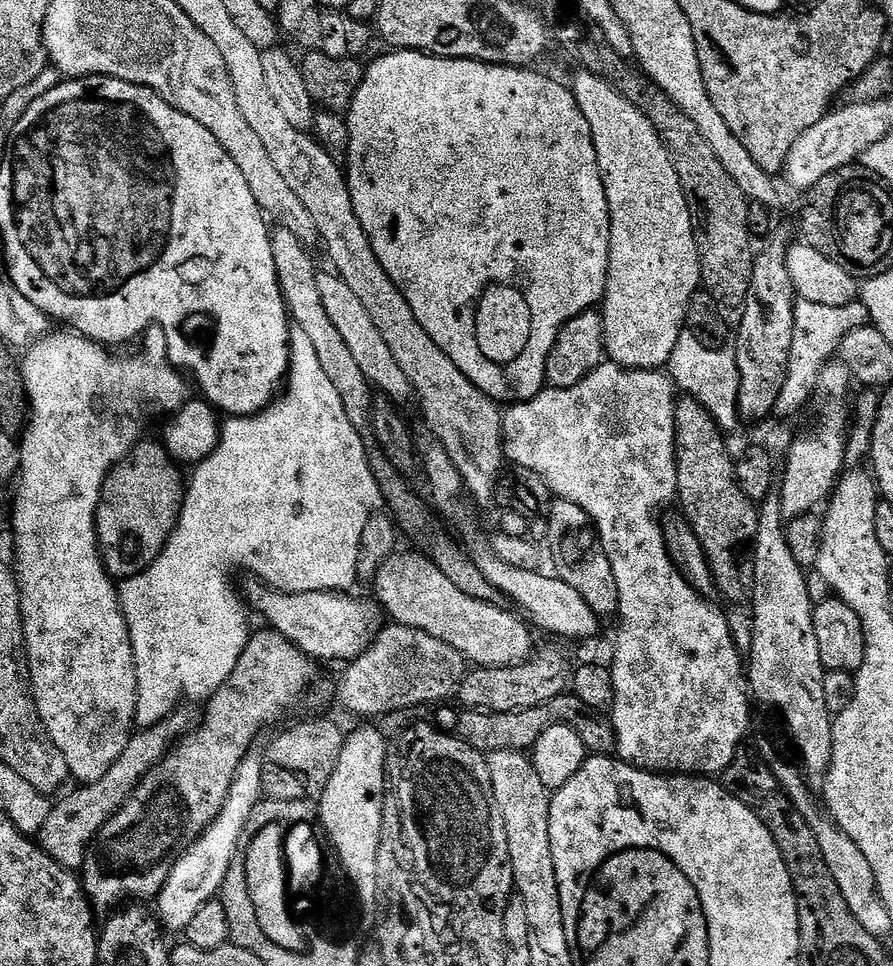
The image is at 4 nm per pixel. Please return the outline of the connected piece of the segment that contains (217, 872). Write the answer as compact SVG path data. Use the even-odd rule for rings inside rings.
M256 750L249 752L242 766L238 766L238 774L230 786L218 818L178 858L174 870L170 870L170 878L166 878L158 897L158 919L165 929L173 928L177 934L183 933L184 928L190 926L194 914L198 914L198 910L202 910L202 906L206 906L206 902L210 902L219 893L226 878L226 870L230 870L232 859L241 851L240 839L245 839L246 822L250 822L254 806L258 806L264 796L263 769L261 753Z

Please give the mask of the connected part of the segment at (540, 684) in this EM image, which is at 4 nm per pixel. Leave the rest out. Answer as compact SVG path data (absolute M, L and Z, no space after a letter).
M544 648L535 653L523 664L513 664L502 668L477 667L476 672L469 671L460 682L458 689L459 703L468 710L483 710L485 712L517 712L530 710L530 706L542 706L542 702L550 702L550 698L558 698L569 691L570 681L574 671L573 665L568 665L568 660L556 648Z

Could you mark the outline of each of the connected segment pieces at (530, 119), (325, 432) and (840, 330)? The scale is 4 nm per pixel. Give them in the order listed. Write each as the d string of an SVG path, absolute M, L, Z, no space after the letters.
M396 50L388 55L392 56L384 56L381 60L374 61L372 65L370 63L367 65L364 81L361 82L358 94L346 113L348 129L350 130L346 179L352 205L354 206L354 214L358 214L358 222L362 226L362 230L366 230L366 238L371 242L378 262L382 262L388 277L396 283L398 290L406 298L410 310L414 310L414 318L418 318L422 330L426 330L426 334L430 334L430 338L447 354L450 362L454 362L454 366L458 366L458 370L462 370L462 374L466 374L466 378L470 378L470 382L474 382L474 386L478 386L478 390L485 392L491 400L497 402L505 402L504 400L508 400L507 402L533 400L546 387L544 379L546 362L550 358L550 350L554 346L558 334L566 326L566 322L570 322L578 314L595 309L603 301L608 282L610 214L608 213L608 199L604 189L604 177L600 175L600 167L594 150L590 126L578 106L576 97L572 94L571 87L564 85L563 88L558 81L551 80L550 77L543 76L540 72L532 72L536 70L508 68L504 64L484 64L480 60L445 60L443 56L430 56L422 52L409 52L407 50Z
M293 327L292 340L288 343L292 361L288 364L286 387L275 402L268 405L262 412L254 416L234 416L223 421L220 430L220 445L208 455L205 460L195 465L196 472L186 484L184 493L184 509L180 512L180 521L168 540L168 545L162 549L160 556L148 568L136 576L125 579L119 585L120 609L126 618L126 626L130 634L130 642L134 650L136 663L136 722L135 727L143 730L163 724L173 712L181 707L180 700L200 700L211 697L228 682L230 674L234 674L234 666L238 666L238 658L246 650L250 639L248 632L249 609L242 599L241 593L232 589L232 568L245 568L255 579L271 584L282 592L348 592L358 584L356 567L358 566L359 546L362 542L362 530L366 530L366 522L377 515L382 508L380 483L376 481L374 470L368 457L370 449L362 442L358 430L350 418L346 418L346 410L342 407L342 398L338 398L338 390L334 390L334 382L326 378L322 365L318 363L318 354L314 354L314 345L310 337L301 328Z
M797 299L794 310L794 342L788 359L788 377L784 379L784 389L776 403L775 415L792 418L796 411L817 395L819 376L823 368L839 353L840 343L854 330L869 323L868 311L862 302L838 306L818 306L818 302Z

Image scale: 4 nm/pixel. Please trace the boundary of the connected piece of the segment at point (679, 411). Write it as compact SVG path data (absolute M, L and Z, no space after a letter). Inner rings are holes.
M680 398L676 402L676 465L679 495L685 496L683 511L692 526L692 533L704 548L712 567L715 587L724 595L726 615L732 640L741 653L752 650L755 632L755 558L753 544L759 526L758 508L740 489L736 480L736 460L728 453L725 433L716 420L697 400Z

